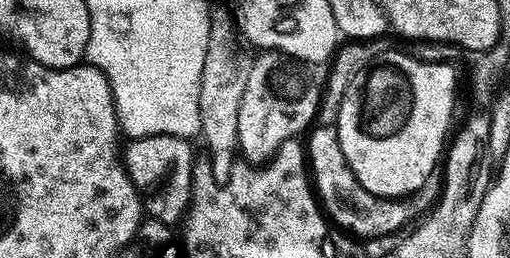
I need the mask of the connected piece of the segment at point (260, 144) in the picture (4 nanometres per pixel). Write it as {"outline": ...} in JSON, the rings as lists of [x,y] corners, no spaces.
{"outline":[[[262,50],[257,60],[252,60],[247,77],[247,89],[243,89],[243,101],[239,101],[239,129],[237,146],[244,160],[251,165],[264,165],[281,148],[283,141],[296,139],[310,130],[317,118],[318,88],[309,87],[296,95],[289,88],[293,75],[281,68],[282,56],[275,51]]]}

